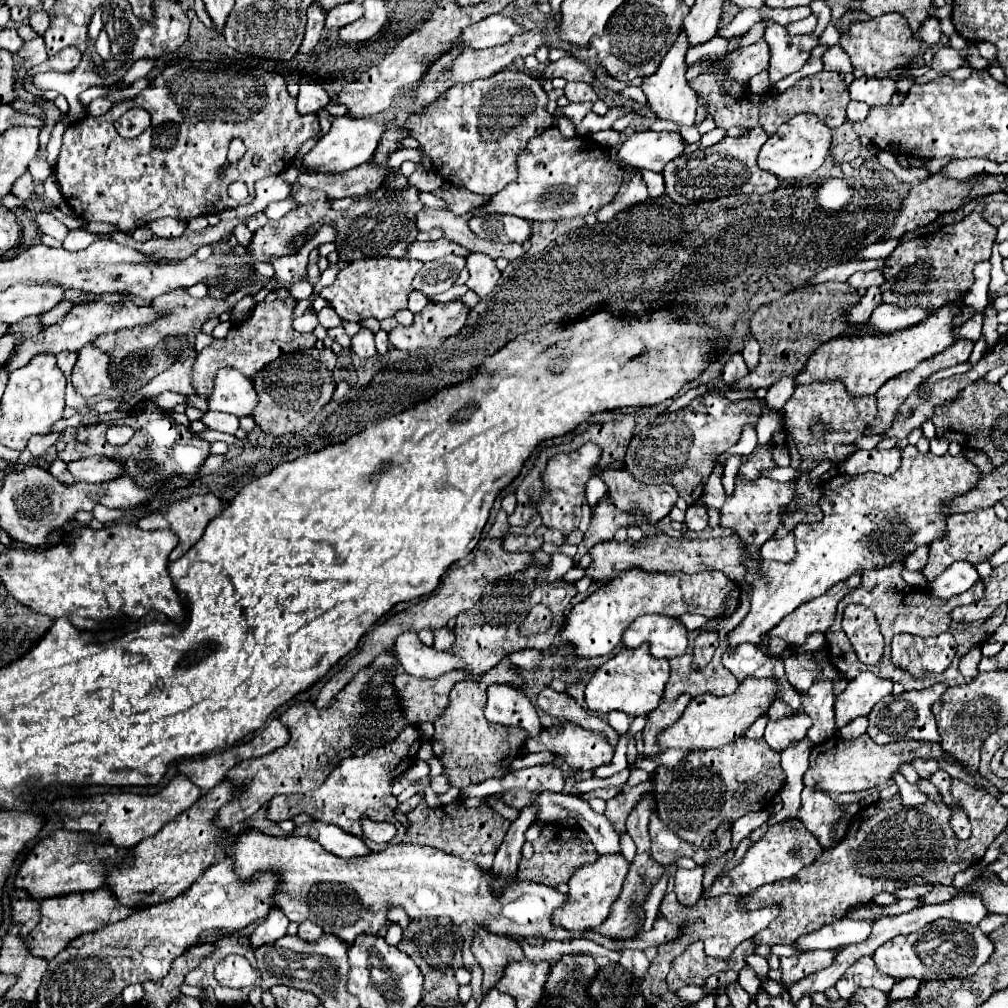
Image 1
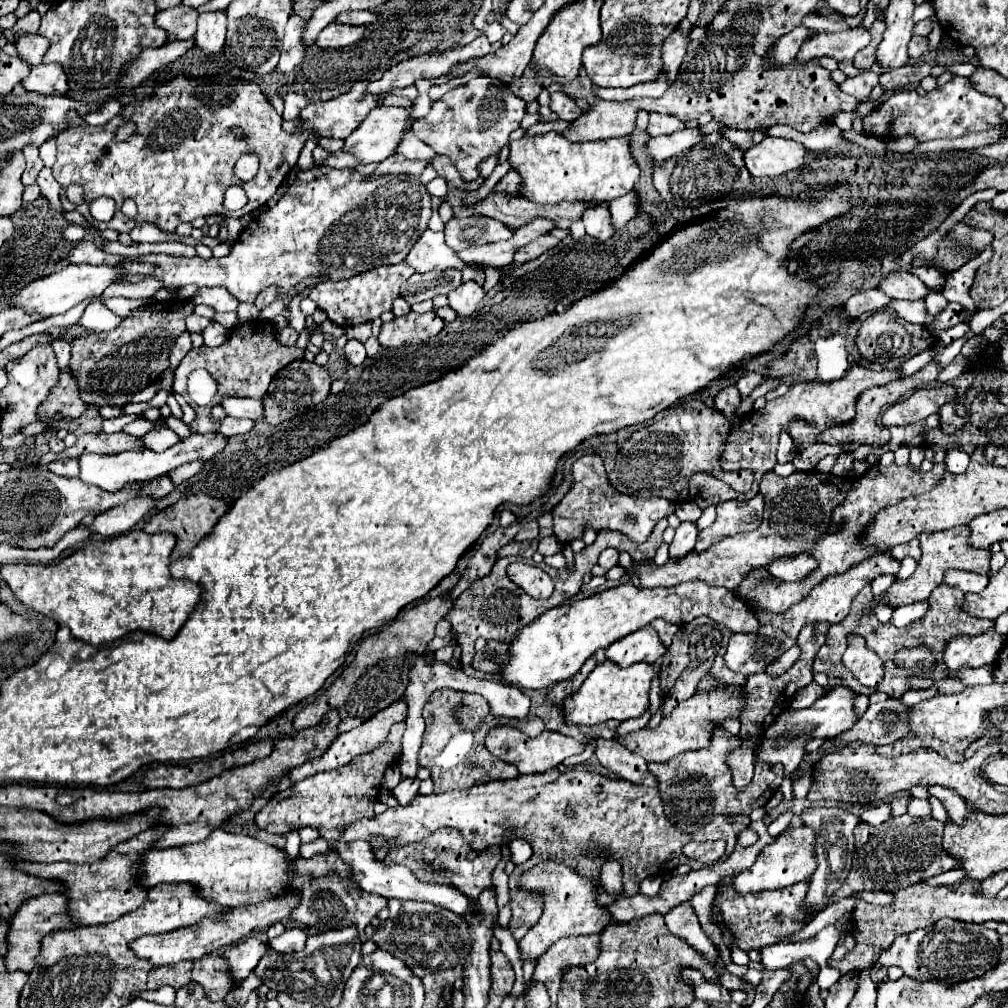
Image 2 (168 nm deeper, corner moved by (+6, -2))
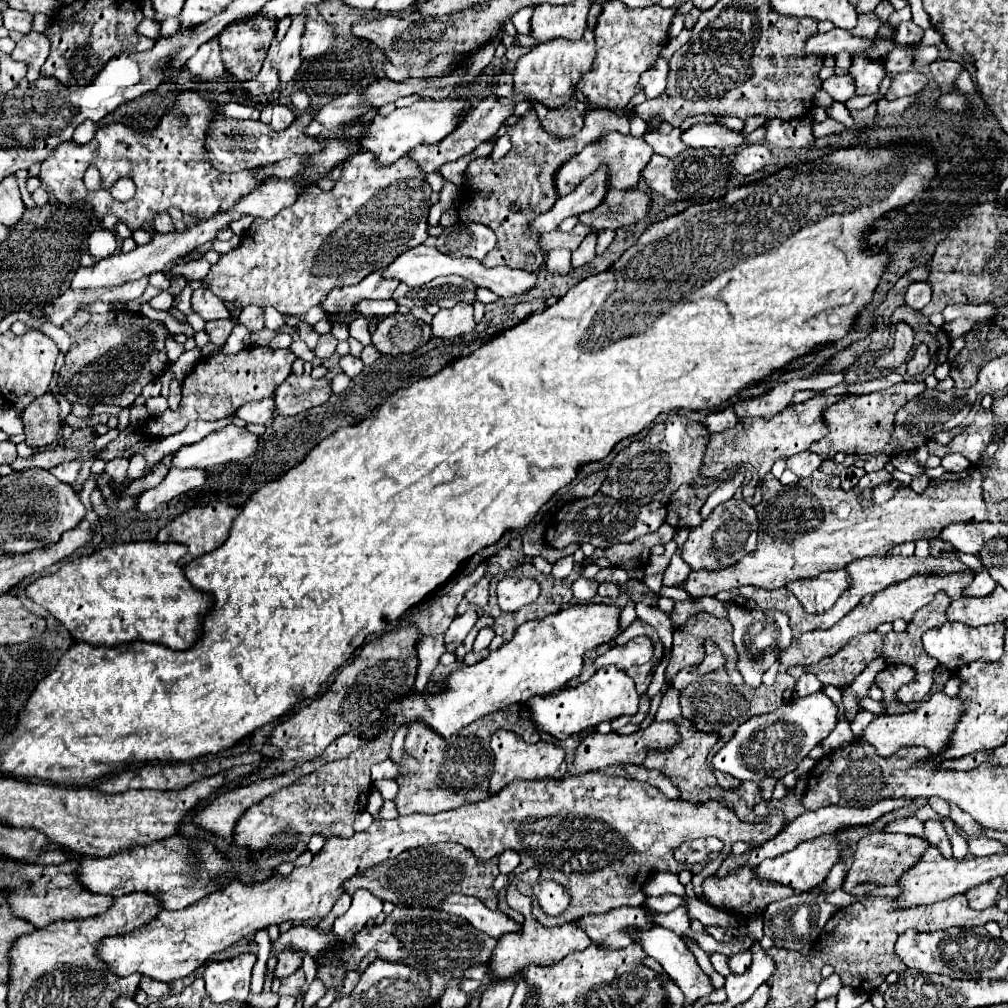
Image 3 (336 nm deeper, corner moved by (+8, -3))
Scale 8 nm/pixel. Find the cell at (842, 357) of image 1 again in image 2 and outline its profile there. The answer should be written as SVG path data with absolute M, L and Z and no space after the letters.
M854 365L846 377L832 381L832 383L802 381L802 383L792 385L784 397L778 397L772 403L766 403L758 411L750 411L746 415L742 415L742 419L738 421L738 427L734 425L728 435L726 449L720 457L722 469L724 471L752 469L754 475L762 477L764 473L774 469L778 437L782 431L788 431L788 427L794 419L804 419L806 423L810 423L812 427L816 427L820 431L834 427L834 425L844 425L844 423L852 421L852 415L856 413L856 399L862 391L866 391L870 387L886 385L898 377L900 377L900 373L896 369L894 371L890 371L890 369L888 371L870 371L870 369Z

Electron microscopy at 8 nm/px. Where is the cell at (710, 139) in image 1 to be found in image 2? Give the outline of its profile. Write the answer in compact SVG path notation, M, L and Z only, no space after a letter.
M728 127L728 129L724 129L722 133L724 133L724 137L726 137L728 141L732 141L734 145L738 145L738 147L742 147L742 149L746 151L746 149L750 149L752 145L758 145L758 143L760 143L760 141L766 137L768 129L738 131L738 129L732 129L732 127Z

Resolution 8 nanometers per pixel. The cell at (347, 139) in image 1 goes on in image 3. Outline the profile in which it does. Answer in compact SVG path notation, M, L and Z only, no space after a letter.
M418 100L412 106L396 108L388 116L376 114L376 118L366 126L366 134L360 138L358 144L362 146L362 150L368 150L374 154L374 162L378 166L388 166L398 158L406 156L406 152L410 152L418 144L436 144L442 138L446 138L458 126L458 114L468 110L470 110L468 102Z

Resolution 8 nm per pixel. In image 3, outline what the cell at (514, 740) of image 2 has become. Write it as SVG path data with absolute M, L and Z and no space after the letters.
M496 730L492 734L492 752L494 752L494 774L490 778L490 792L498 792L502 790L508 782L512 782L514 778L522 778L522 780L536 780L536 778L546 778L546 776L556 776L558 774L558 766L564 762L566 752L550 742L536 742L536 744L526 744L522 740L522 736L508 732L508 730Z

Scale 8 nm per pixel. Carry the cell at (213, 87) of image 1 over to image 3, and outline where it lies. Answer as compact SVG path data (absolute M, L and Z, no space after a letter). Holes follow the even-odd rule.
M182 90L162 116L158 128L140 130L122 122L110 122L100 126L88 144L76 144L74 140L62 142L42 162L40 178L58 202L70 204L76 200L78 206L88 204L88 208L94 210L98 218L112 214L132 232L142 230L146 222L154 224L154 218L162 212L168 212L172 206L198 220L212 218L234 208L234 202L240 202L240 198L264 184L264 180L256 178L260 168L224 174L210 164L204 142L210 124L218 118L218 106L220 104L196 90ZM92 164L100 170L104 180L104 186L98 192L88 192L82 182L86 168ZM122 176L130 176L136 184L136 194L130 202L118 202L108 192L108 188ZM64 190L72 190L72 194L66 194Z

